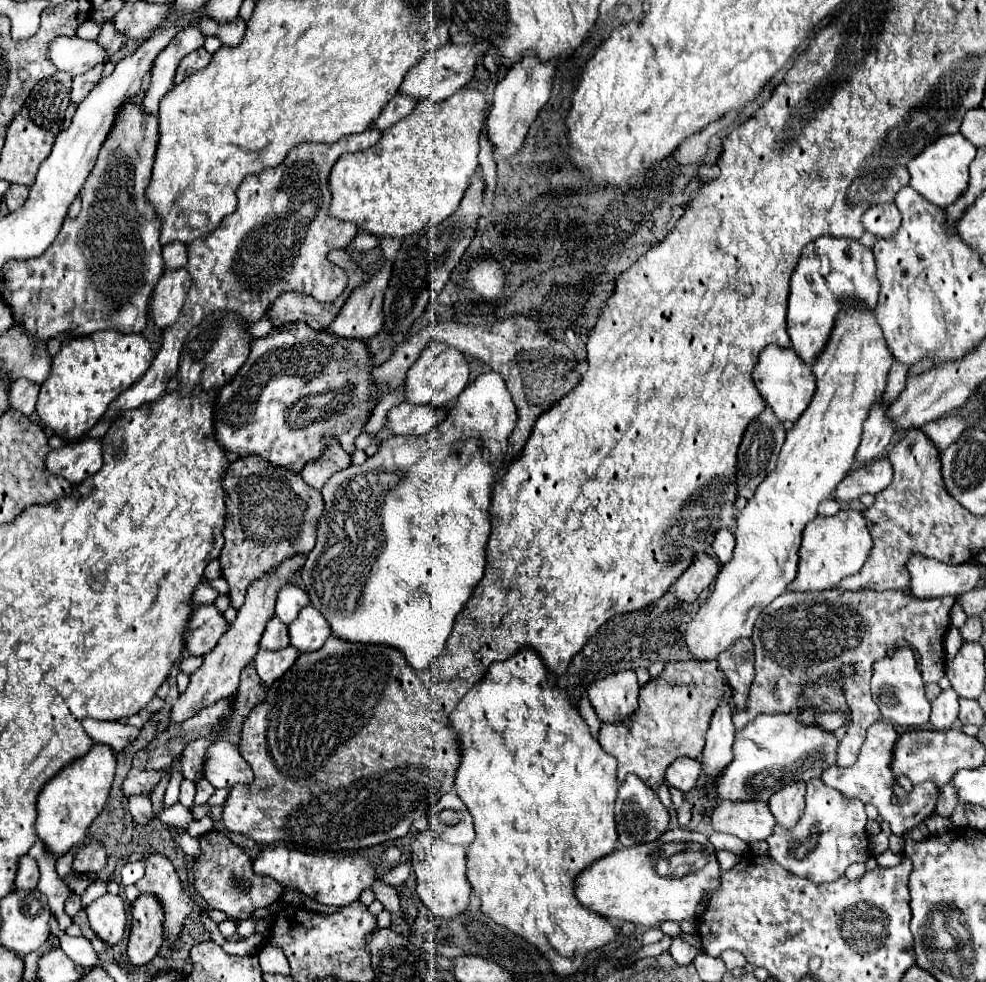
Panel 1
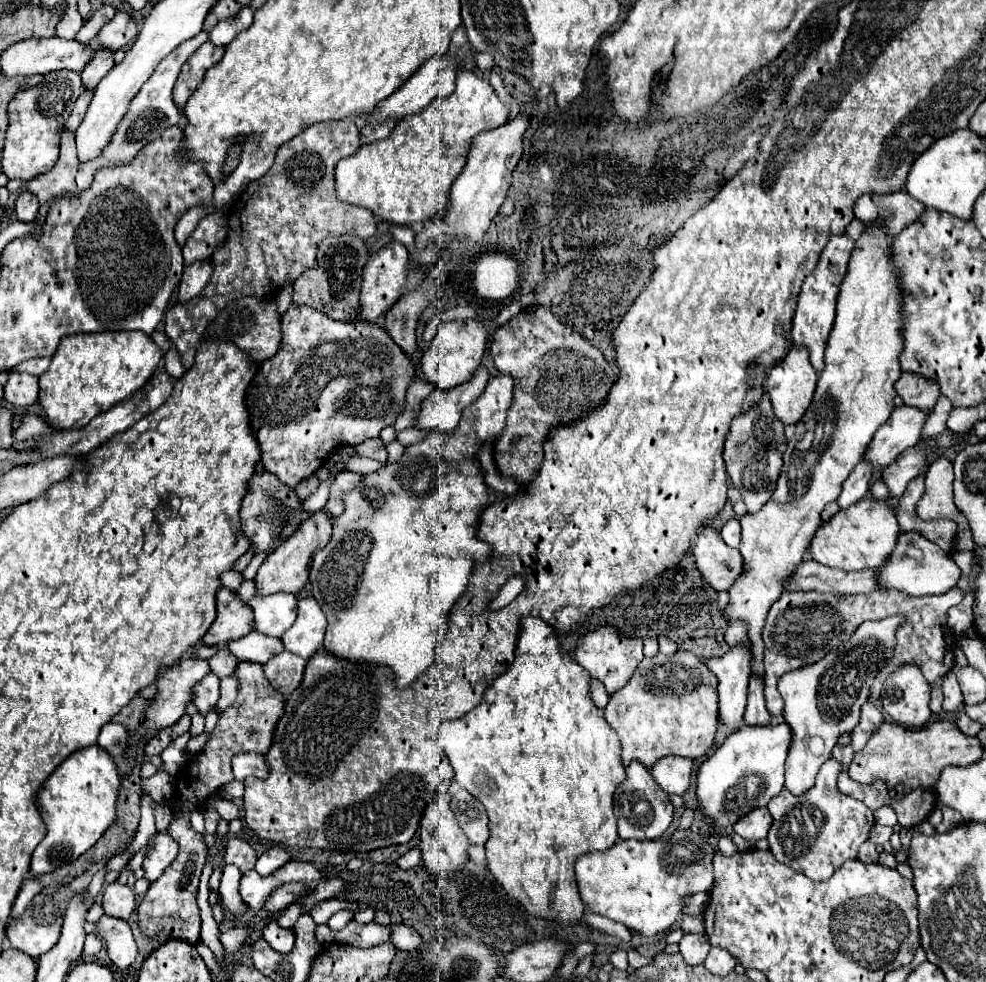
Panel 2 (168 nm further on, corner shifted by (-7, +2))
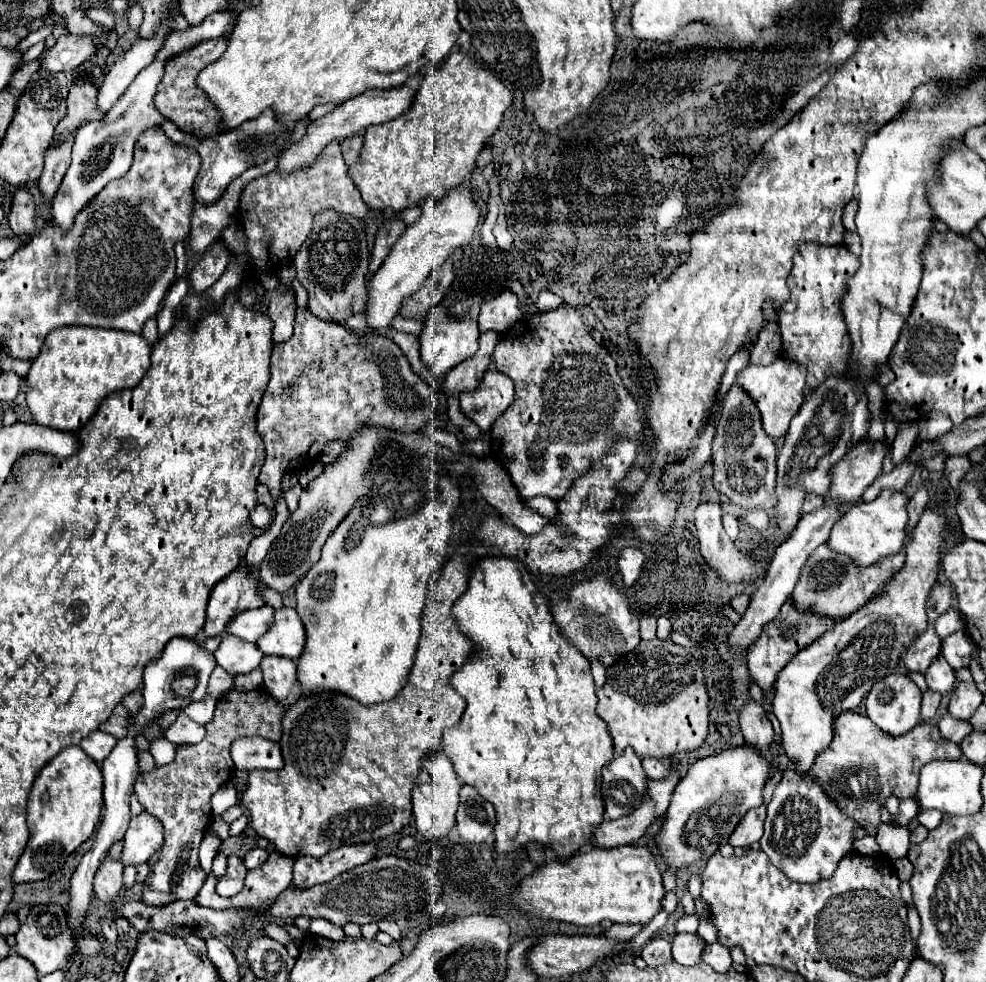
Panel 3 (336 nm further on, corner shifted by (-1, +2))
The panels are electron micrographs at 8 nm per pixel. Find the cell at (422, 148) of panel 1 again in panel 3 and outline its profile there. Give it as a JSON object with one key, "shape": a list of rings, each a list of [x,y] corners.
{"shape":[[[466,51],[450,53],[440,67],[424,75],[422,82],[414,95],[410,111],[388,123],[366,129],[362,157],[350,167],[352,181],[358,185],[364,203],[372,209],[392,207],[398,213],[410,205],[418,205],[426,196],[440,201],[450,189],[458,187],[476,169],[476,159],[486,145],[486,137],[496,133],[506,109],[514,99],[512,91]]]}

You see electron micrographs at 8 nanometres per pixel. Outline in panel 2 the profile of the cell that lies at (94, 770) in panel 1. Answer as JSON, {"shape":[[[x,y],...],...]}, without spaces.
{"shape":[[[98,745],[72,753],[44,781],[38,793],[38,811],[46,823],[46,837],[32,853],[30,871],[34,875],[50,873],[86,853],[114,821],[114,805],[120,791],[116,763]]]}

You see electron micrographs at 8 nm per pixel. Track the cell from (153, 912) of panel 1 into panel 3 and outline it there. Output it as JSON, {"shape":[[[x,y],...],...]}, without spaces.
{"shape":[[[228,691],[216,703],[214,719],[206,723],[206,737],[202,743],[180,743],[176,757],[168,765],[156,765],[146,773],[138,773],[134,791],[142,807],[156,815],[164,825],[164,847],[148,861],[150,875],[144,881],[142,901],[148,905],[168,905],[176,899],[194,899],[202,887],[206,873],[198,863],[198,847],[210,825],[210,797],[232,779],[232,757],[230,745],[242,735],[260,735],[270,741],[280,739],[284,705],[280,705],[268,691]]]}

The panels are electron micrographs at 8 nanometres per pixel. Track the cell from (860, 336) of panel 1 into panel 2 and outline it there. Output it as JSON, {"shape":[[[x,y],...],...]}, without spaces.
{"shape":[[[876,225],[870,227],[870,233],[856,241],[848,273],[840,285],[836,321],[824,353],[826,367],[820,373],[812,405],[796,423],[796,435],[788,441],[774,495],[758,513],[740,517],[740,555],[744,559],[744,571],[728,589],[730,603],[724,609],[724,619],[728,623],[746,623],[756,657],[754,669],[760,671],[760,675],[764,673],[764,641],[760,633],[768,607],[786,591],[784,583],[792,579],[802,565],[810,541],[822,523],[820,513],[824,505],[838,499],[842,483],[894,409],[894,383],[902,373],[898,363],[902,351],[902,291],[888,263],[892,239],[876,229]]]}

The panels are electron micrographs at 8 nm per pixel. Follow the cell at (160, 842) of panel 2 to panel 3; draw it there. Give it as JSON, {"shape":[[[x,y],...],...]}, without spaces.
{"shape":[[[142,811],[130,819],[130,827],[124,835],[122,861],[126,865],[146,863],[164,843],[164,827],[154,817]]]}

